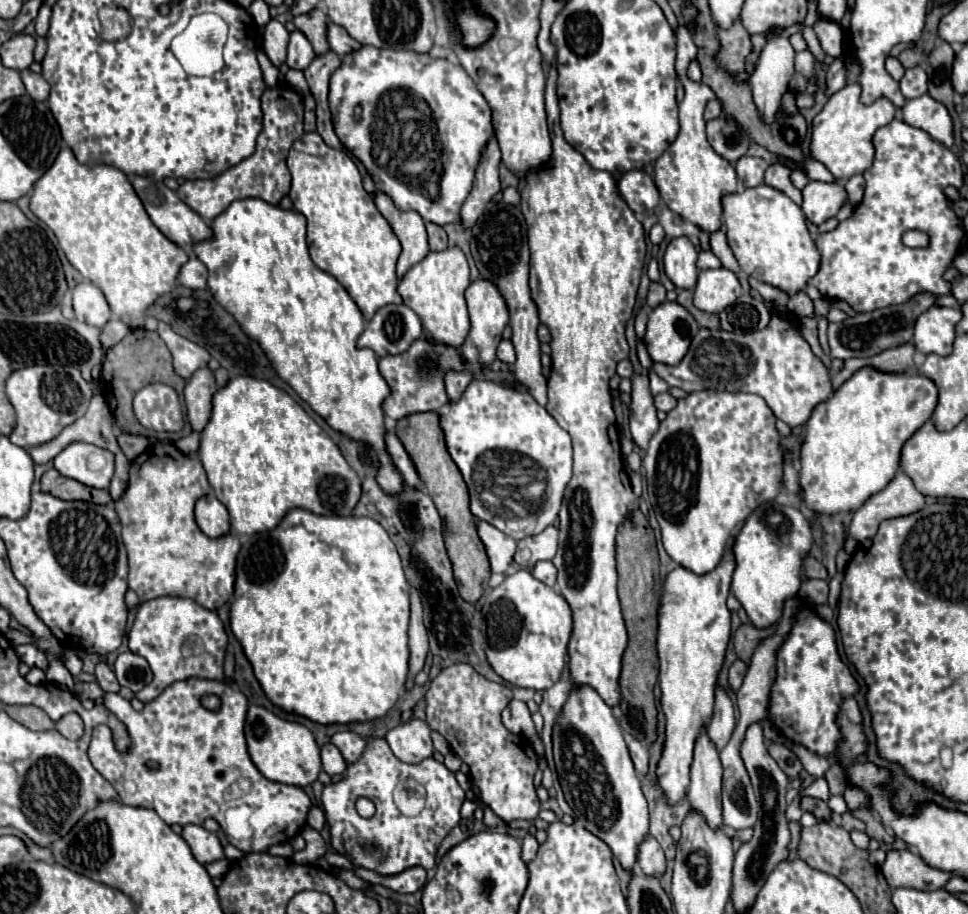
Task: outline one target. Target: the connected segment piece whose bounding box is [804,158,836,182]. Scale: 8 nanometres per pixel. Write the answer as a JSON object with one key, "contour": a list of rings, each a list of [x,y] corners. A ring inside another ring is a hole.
{"contour":[[[806,160],[804,162],[804,166],[806,166],[806,174],[808,174],[808,178],[810,180],[818,180],[818,182],[834,182],[836,178],[820,164],[820,162],[816,162],[816,160]]]}

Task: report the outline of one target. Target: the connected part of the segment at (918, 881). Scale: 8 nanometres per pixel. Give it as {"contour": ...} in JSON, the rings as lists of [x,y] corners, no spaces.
{"contour":[[[890,850],[882,864],[882,874],[891,888],[910,887],[916,890],[938,890],[950,878],[948,872],[930,868],[910,850]]]}

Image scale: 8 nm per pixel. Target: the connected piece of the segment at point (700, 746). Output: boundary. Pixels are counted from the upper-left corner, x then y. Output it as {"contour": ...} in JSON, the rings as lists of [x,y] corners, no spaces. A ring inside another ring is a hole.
{"contour":[[[704,730],[694,746],[694,762],[686,794],[690,806],[700,810],[712,828],[722,824],[722,806],[720,806],[722,764],[718,754],[720,754],[718,748]]]}

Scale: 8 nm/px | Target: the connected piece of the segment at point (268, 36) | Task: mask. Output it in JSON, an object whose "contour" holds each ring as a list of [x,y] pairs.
{"contour":[[[270,20],[264,28],[264,42],[262,48],[266,52],[266,56],[270,58],[270,62],[274,66],[280,66],[282,62],[286,62],[286,48],[288,48],[288,30],[284,28],[282,22],[278,20]]]}

